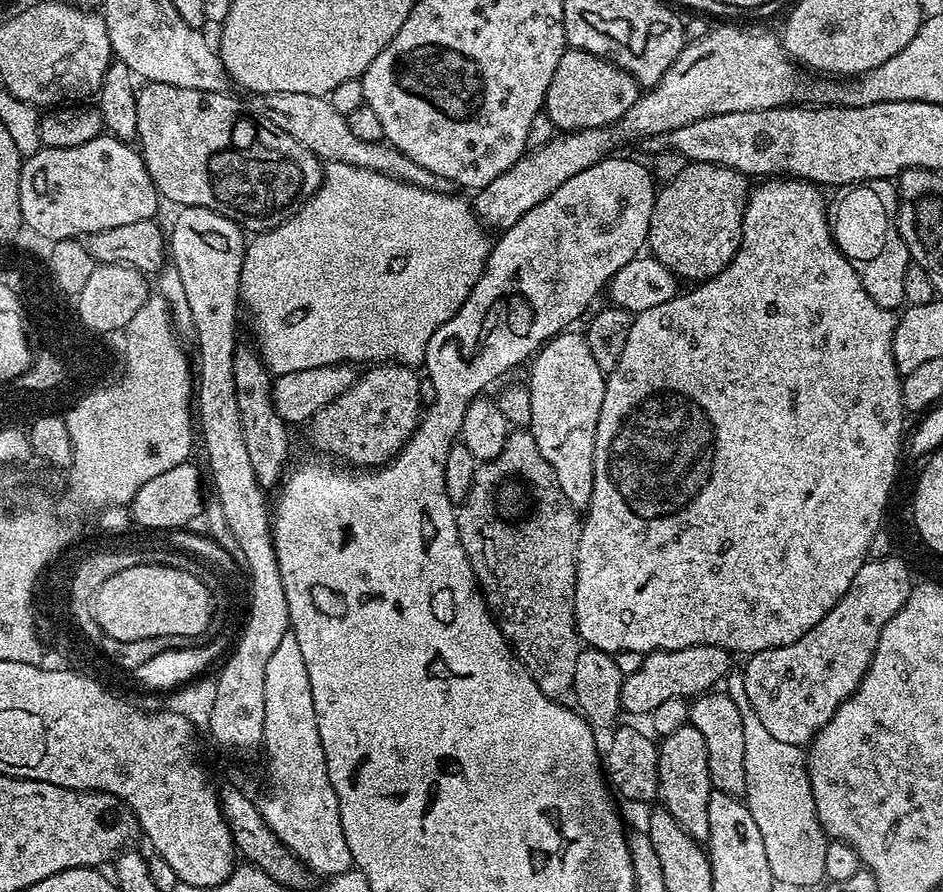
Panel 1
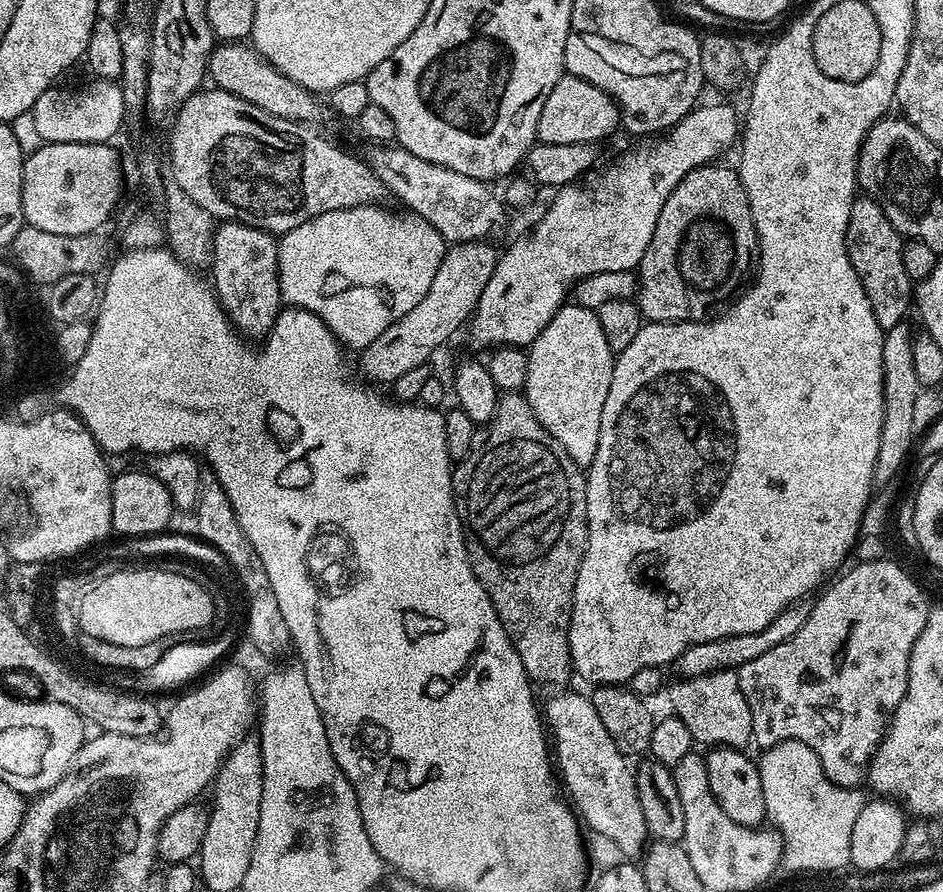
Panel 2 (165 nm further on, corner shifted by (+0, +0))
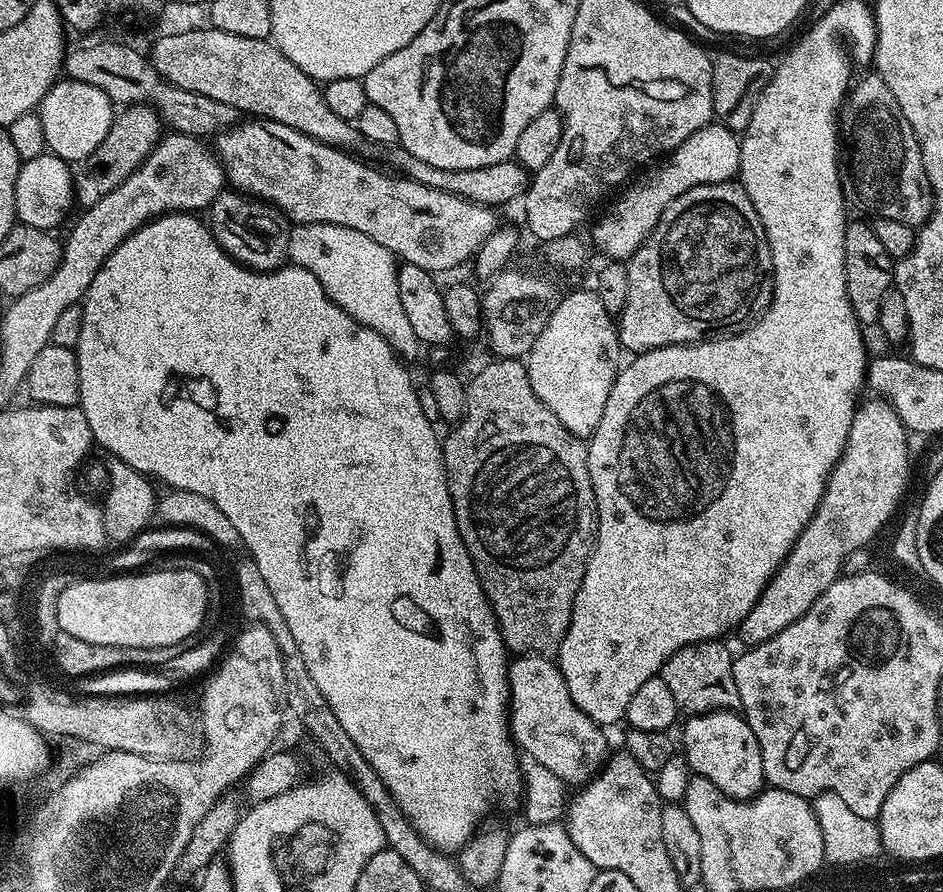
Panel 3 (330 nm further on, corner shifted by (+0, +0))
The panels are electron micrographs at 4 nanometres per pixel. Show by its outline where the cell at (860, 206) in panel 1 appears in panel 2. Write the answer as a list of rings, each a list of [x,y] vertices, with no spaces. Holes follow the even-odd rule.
[[[858,198],[853,202],[846,230],[846,246],[850,262],[866,290],[866,298],[870,298],[874,318],[878,318],[878,326],[885,330],[905,323],[904,315],[914,304],[914,282],[906,274],[906,266],[902,266],[904,245],[900,232],[893,226],[892,220],[886,218],[877,200]]]

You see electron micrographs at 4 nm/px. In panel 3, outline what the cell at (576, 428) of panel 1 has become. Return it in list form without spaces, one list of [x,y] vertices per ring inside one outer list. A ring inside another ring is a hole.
[[[595,291],[572,292],[561,295],[554,314],[550,314],[550,322],[538,334],[538,342],[529,350],[526,357],[530,386],[534,386],[534,394],[542,398],[542,406],[566,426],[571,436],[591,438],[598,422],[602,422],[602,410],[606,410],[606,398],[610,398],[610,390],[616,381],[616,374],[621,367],[622,349],[617,321],[602,306]]]

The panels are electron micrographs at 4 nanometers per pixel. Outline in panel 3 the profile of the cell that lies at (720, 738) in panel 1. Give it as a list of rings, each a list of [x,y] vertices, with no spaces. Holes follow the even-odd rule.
[[[723,639],[707,640],[686,646],[678,650],[667,662],[660,667],[660,677],[670,686],[674,694],[674,702],[677,703],[679,711],[684,714],[699,714],[701,712],[731,712],[739,709],[738,686],[734,686],[734,670],[732,661],[734,652],[724,645]]]

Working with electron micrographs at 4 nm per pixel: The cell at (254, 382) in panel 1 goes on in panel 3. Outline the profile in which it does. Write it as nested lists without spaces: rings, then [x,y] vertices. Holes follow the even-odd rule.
[[[225,190],[206,210],[206,223],[218,246],[240,264],[253,268],[255,272],[272,272],[285,267],[292,228],[288,217],[275,205],[242,192]]]

